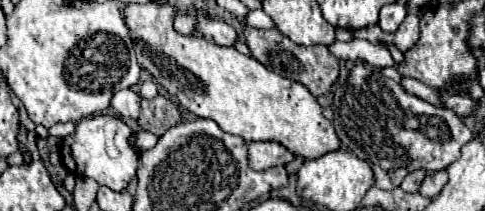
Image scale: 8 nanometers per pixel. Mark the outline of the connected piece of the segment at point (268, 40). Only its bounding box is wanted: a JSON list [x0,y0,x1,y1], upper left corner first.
[243,27,339,97]

